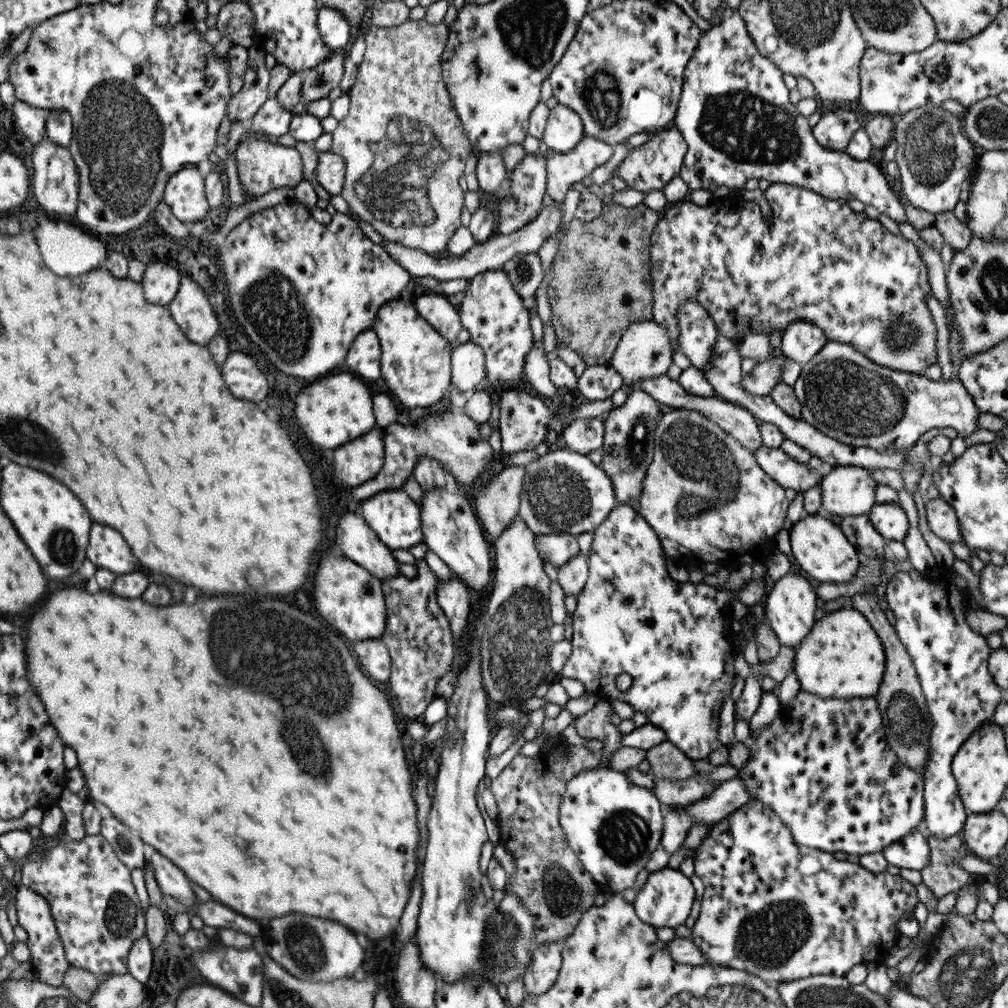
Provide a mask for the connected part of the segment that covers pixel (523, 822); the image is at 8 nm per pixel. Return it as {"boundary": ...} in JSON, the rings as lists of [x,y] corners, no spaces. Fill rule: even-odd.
{"boundary":[[[600,699],[591,710],[574,718],[578,735],[599,739],[604,743],[601,751],[593,753],[585,747],[565,744],[559,747],[560,753],[553,751],[551,745],[531,757],[521,757],[517,752],[488,788],[497,807],[500,842],[513,858],[513,872],[506,874],[503,890],[512,892],[533,917],[537,945],[563,942],[573,932],[581,913],[593,906],[593,895],[600,889],[569,849],[558,823],[558,806],[569,779],[585,769],[609,767],[605,756],[622,747],[621,734],[609,720],[611,711],[609,703]]]}

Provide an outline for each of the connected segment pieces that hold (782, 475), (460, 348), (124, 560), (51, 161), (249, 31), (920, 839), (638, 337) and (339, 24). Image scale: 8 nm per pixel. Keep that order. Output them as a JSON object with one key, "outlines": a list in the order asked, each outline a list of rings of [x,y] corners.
{"outlines":[[[[761,445],[752,453],[759,468],[783,488],[792,488],[796,492],[803,492],[814,484],[819,484],[821,480],[817,469],[809,470],[806,464],[791,460],[778,448]]],[[[471,341],[452,344],[450,350],[451,387],[466,395],[485,382],[484,354],[481,347]]],[[[95,522],[90,524],[86,558],[95,567],[107,569],[116,576],[129,574],[135,568],[135,558],[131,556],[121,534]]],[[[41,140],[32,148],[31,168],[33,176],[31,178],[32,194],[35,194],[36,202],[43,210],[55,212],[55,214],[67,214],[73,216],[77,206],[78,195],[78,173],[73,161],[71,161],[70,152],[62,146]]],[[[227,2],[216,14],[214,27],[232,45],[239,45],[247,49],[253,46],[251,41],[254,33],[253,19],[252,10],[247,3]]],[[[913,829],[897,842],[890,842],[881,853],[897,868],[921,870],[929,862],[929,847],[922,829]]],[[[651,320],[637,321],[622,332],[607,365],[619,374],[625,386],[633,388],[637,381],[665,375],[672,352],[666,330],[661,325]]],[[[319,5],[316,14],[316,25],[321,40],[333,52],[341,50],[347,44],[350,26],[340,10]]]]}

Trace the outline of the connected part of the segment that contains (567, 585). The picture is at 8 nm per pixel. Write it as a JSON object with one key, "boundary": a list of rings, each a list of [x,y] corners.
{"boundary":[[[578,552],[565,564],[555,568],[558,586],[563,590],[563,595],[576,597],[581,593],[588,578],[588,561]]]}

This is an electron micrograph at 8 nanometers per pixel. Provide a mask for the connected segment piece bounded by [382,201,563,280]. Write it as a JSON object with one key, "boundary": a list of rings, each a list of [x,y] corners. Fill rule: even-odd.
{"boundary":[[[556,202],[554,205],[542,206],[541,210],[537,213],[537,216],[521,228],[517,232],[513,232],[512,235],[505,236],[500,234],[494,234],[487,241],[483,243],[477,243],[471,245],[468,251],[465,251],[459,256],[453,255],[437,255],[432,256],[425,254],[417,249],[404,247],[401,243],[394,243],[391,241],[384,241],[382,247],[385,252],[399,265],[405,269],[412,278],[419,276],[431,276],[438,280],[453,280],[456,278],[462,278],[468,280],[473,278],[480,272],[486,270],[501,269],[504,262],[507,262],[512,256],[516,254],[529,254],[537,252],[537,249],[543,241],[550,238],[555,234],[559,219],[562,216],[562,211],[559,212],[556,207],[560,207],[560,203]]]}

